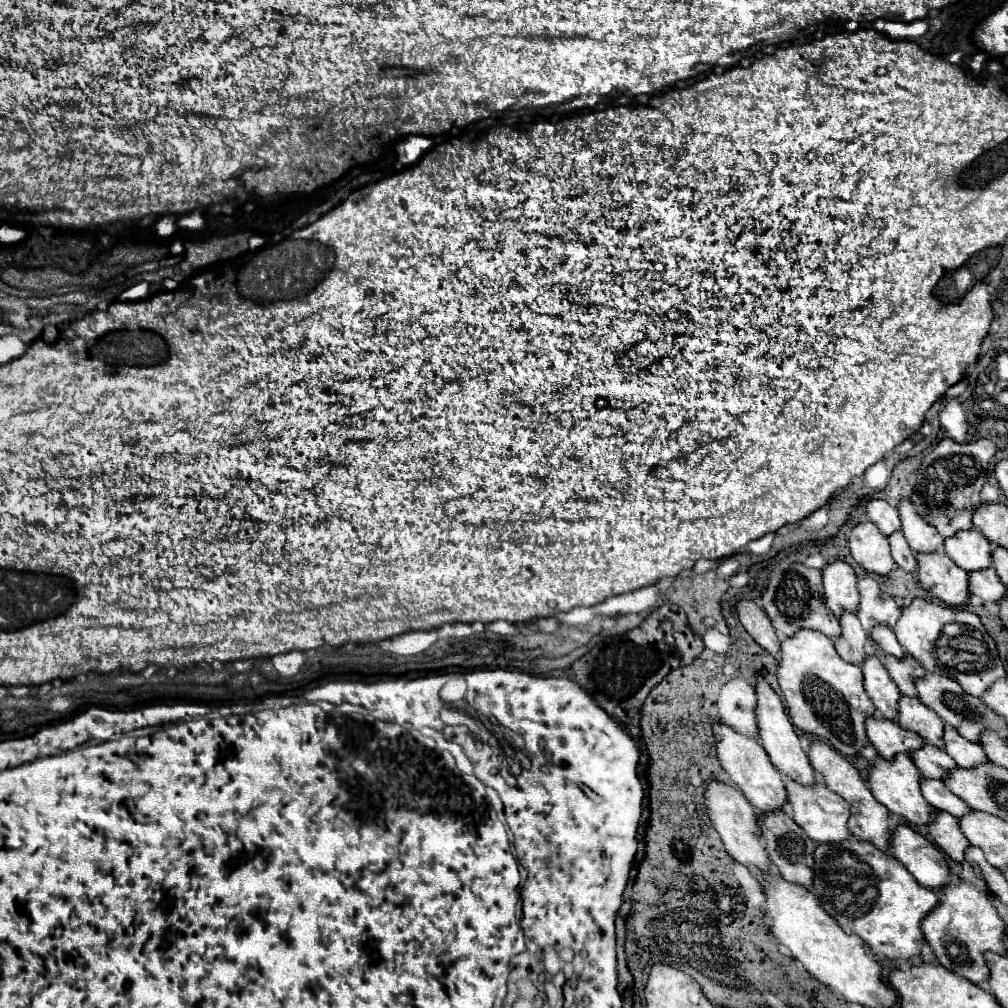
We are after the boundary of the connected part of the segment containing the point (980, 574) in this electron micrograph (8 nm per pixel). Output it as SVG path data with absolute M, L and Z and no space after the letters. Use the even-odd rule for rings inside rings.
M982 569L970 573L970 595L980 597L984 603L998 603L1006 595L1006 587L994 569Z

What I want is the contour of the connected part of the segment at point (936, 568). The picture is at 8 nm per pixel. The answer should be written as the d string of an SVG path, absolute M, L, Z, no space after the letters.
M942 551L918 553L918 581L950 607L968 605L968 573L962 571Z

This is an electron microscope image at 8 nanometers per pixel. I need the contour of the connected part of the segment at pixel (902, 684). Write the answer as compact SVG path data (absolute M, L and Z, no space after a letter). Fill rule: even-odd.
M886 657L886 669L888 675L894 679L894 683L898 685L900 693L906 697L916 697L916 687L914 687L914 679L920 679L922 675L926 675L926 671L920 667L920 663L914 661L914 657L906 657L906 659L894 659L894 657Z

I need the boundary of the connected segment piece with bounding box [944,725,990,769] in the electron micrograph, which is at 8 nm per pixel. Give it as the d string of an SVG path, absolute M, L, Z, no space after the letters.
M946 725L944 729L944 741L946 741L946 753L964 769L974 769L982 763L990 763L984 749L978 743L964 739L950 725Z

